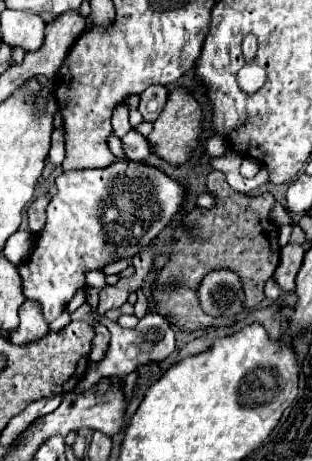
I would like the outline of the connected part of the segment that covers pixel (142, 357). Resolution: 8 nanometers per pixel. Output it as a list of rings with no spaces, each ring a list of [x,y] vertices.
[[[147,312],[147,316],[145,318],[141,318],[139,320],[139,324],[135,326],[135,328],[121,328],[117,322],[111,322],[111,320],[107,320],[105,316],[101,318],[101,322],[109,328],[109,332],[111,332],[111,342],[109,342],[109,350],[107,350],[107,354],[105,354],[105,358],[97,364],[97,366],[89,366],[87,368],[87,372],[85,372],[85,376],[83,376],[83,380],[75,386],[75,394],[81,394],[81,392],[85,392],[85,390],[89,390],[91,386],[95,386],[101,378],[105,378],[105,376],[127,376],[127,374],[131,374],[137,366],[141,366],[141,364],[147,364],[147,362],[151,362],[151,360],[157,360],[157,362],[161,362],[161,360],[165,360],[173,350],[175,350],[175,332],[173,332],[173,328],[169,326],[169,322],[163,318],[163,316],[159,316],[159,314],[155,314],[155,312]]]

